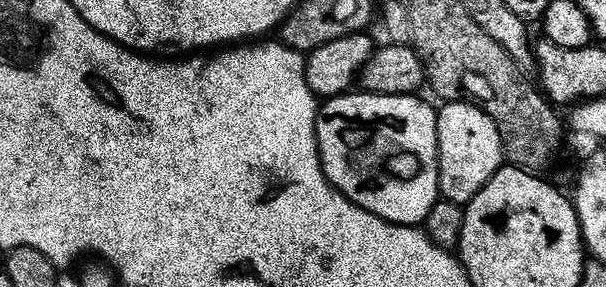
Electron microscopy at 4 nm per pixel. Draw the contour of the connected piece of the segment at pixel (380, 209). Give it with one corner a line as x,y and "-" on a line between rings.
348,92
346,94
338,94
336,98
326,99
318,107
315,115
315,139
319,145
319,159
321,160
321,168
325,172
325,176
345,197
353,200
353,204
357,204
385,220
395,222
399,226
419,226
423,219
427,217
429,208
433,208
433,204
440,197
436,113
437,110
434,105
431,107
429,103
422,102
419,96
415,94
385,96
384,94
369,94
366,92

